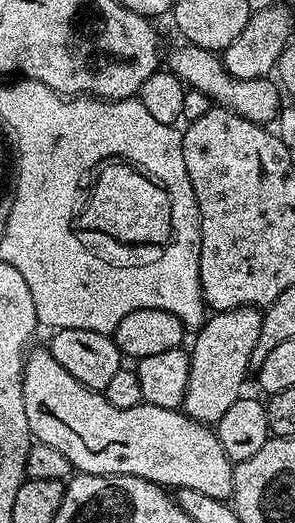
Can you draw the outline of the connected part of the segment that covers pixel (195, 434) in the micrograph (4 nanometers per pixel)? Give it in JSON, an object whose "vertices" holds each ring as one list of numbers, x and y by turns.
{"vertices":[[48,347,35,348,25,357,23,374,23,406,27,410,27,422,34,441,55,446,55,450,67,454,74,469,81,474,138,476,173,490,199,490,203,494,211,494,211,498,223,501,232,497,234,461,223,450,212,427,198,424,186,416,184,411,176,408,160,408,144,402,130,408,111,406,104,394,92,392,90,388,75,382,75,378,71,378,71,374,67,374,67,370,55,362]]}

